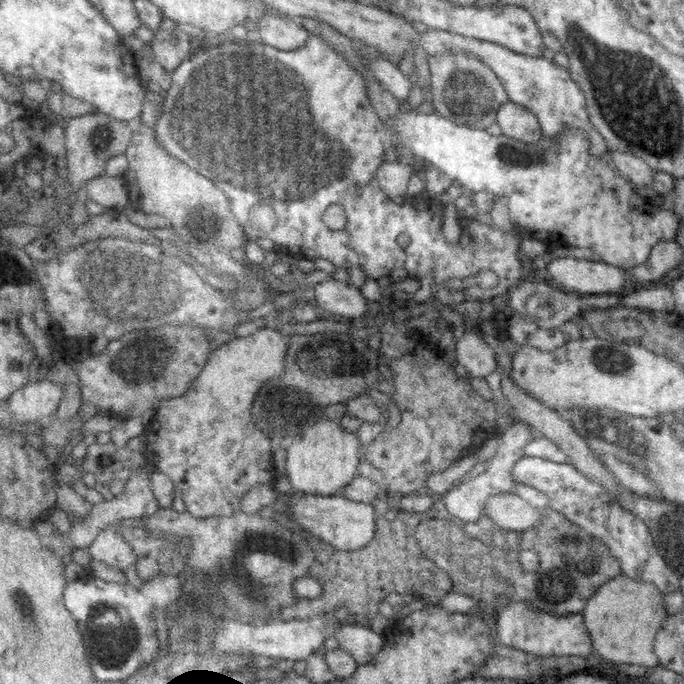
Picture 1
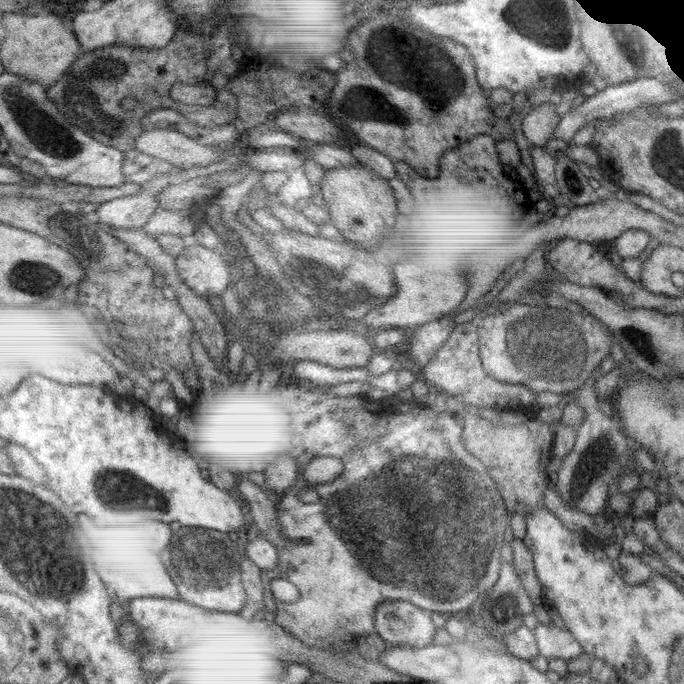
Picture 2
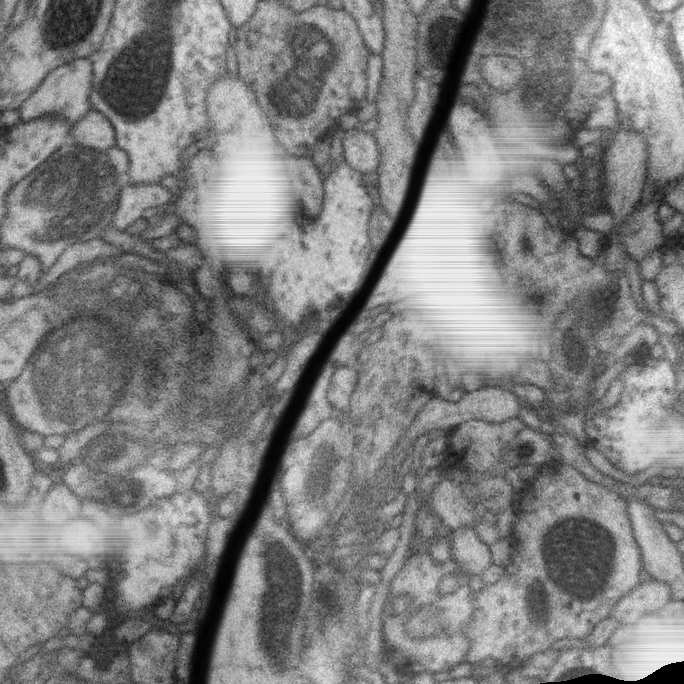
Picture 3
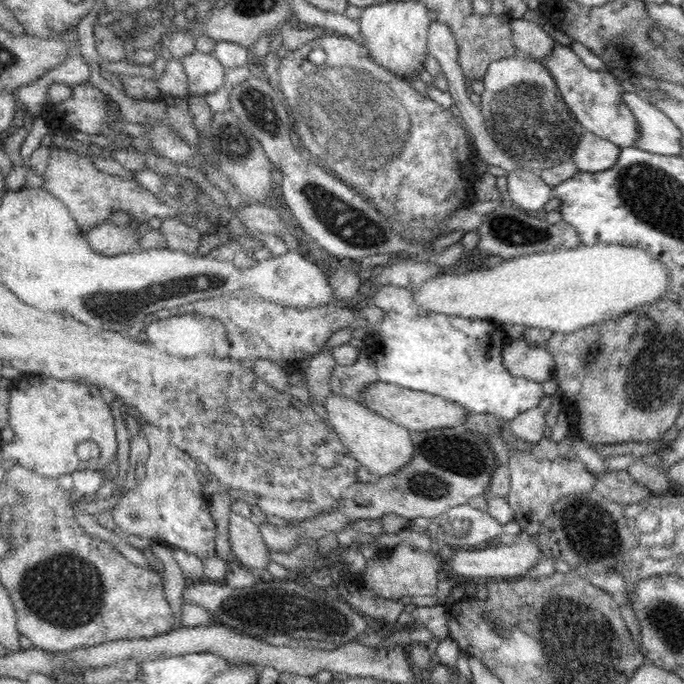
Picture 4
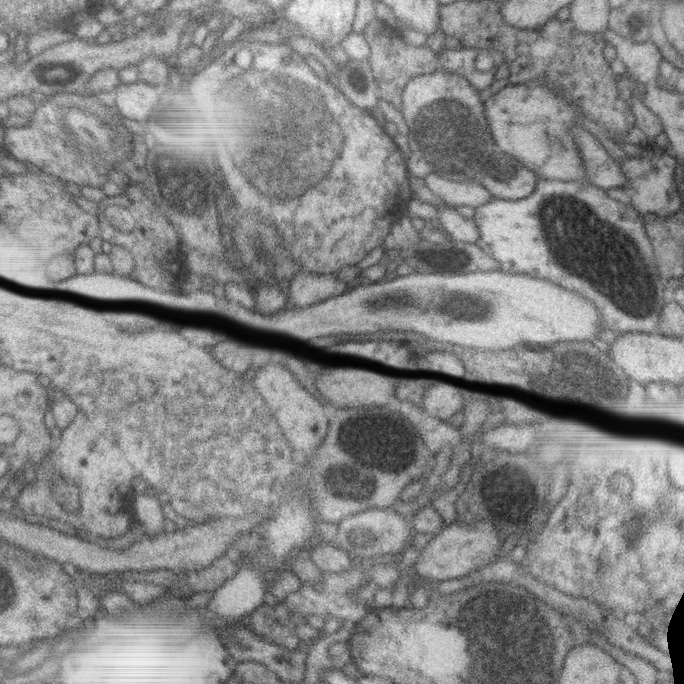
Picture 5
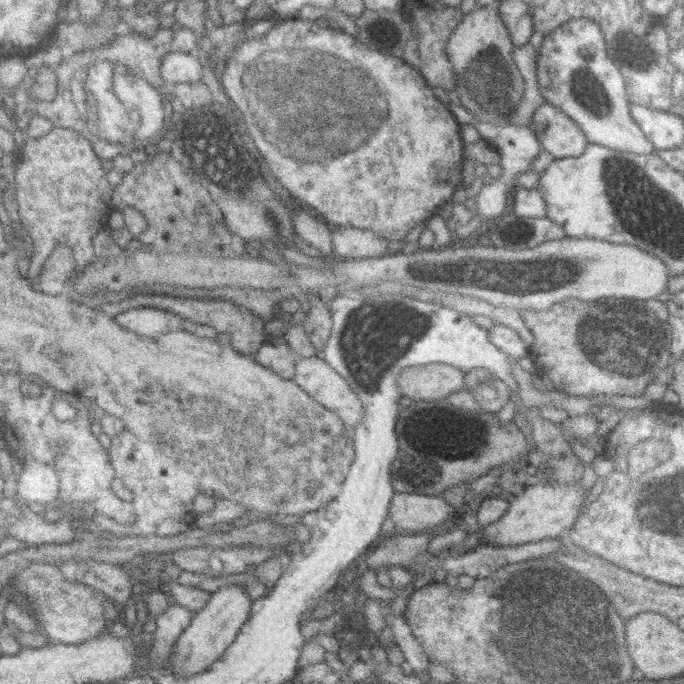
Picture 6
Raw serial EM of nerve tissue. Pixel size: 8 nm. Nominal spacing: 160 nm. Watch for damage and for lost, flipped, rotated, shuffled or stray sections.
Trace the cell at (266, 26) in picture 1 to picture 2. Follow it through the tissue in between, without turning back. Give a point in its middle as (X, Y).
(402, 624)

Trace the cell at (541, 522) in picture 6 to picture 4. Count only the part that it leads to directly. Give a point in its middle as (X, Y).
(505, 561)

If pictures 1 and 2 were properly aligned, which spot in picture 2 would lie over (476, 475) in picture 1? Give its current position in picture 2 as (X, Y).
(188, 168)

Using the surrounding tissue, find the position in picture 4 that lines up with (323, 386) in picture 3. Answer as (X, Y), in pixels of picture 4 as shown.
(264, 359)

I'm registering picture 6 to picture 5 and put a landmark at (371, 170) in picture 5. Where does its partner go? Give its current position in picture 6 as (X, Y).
(411, 132)

